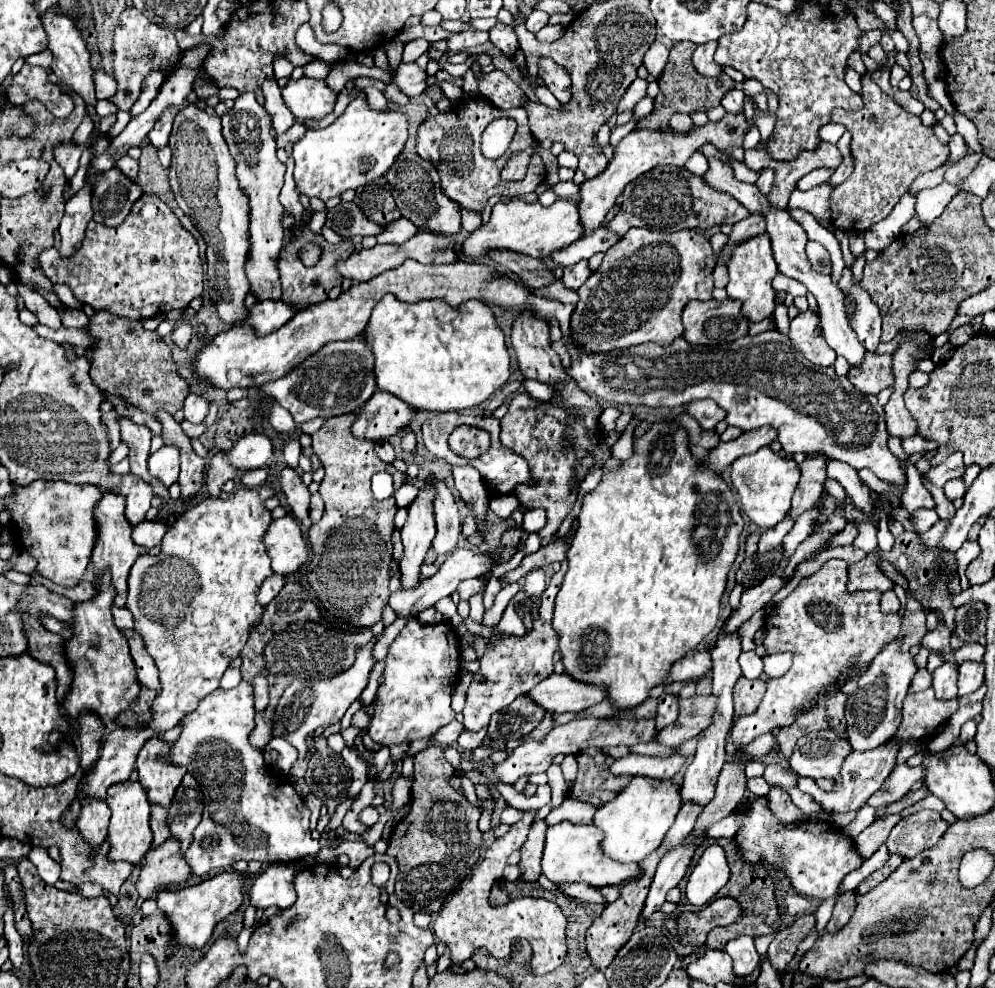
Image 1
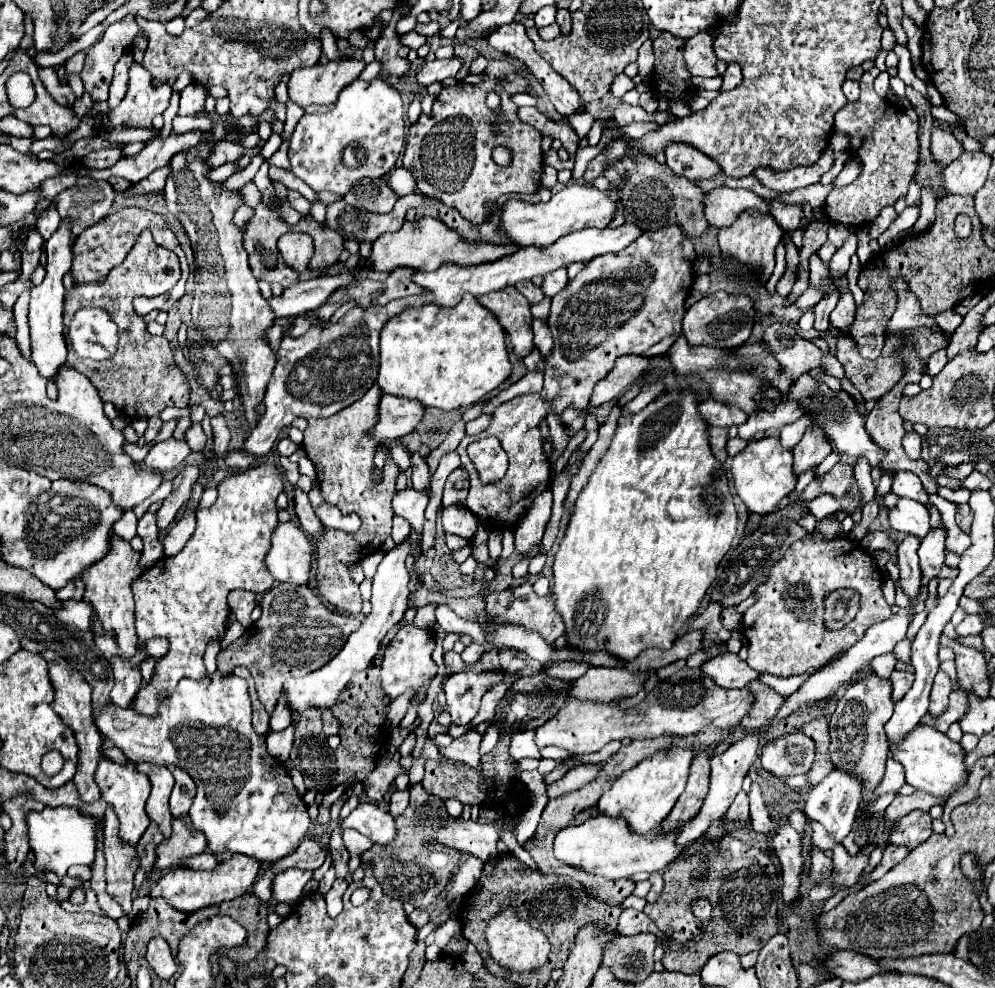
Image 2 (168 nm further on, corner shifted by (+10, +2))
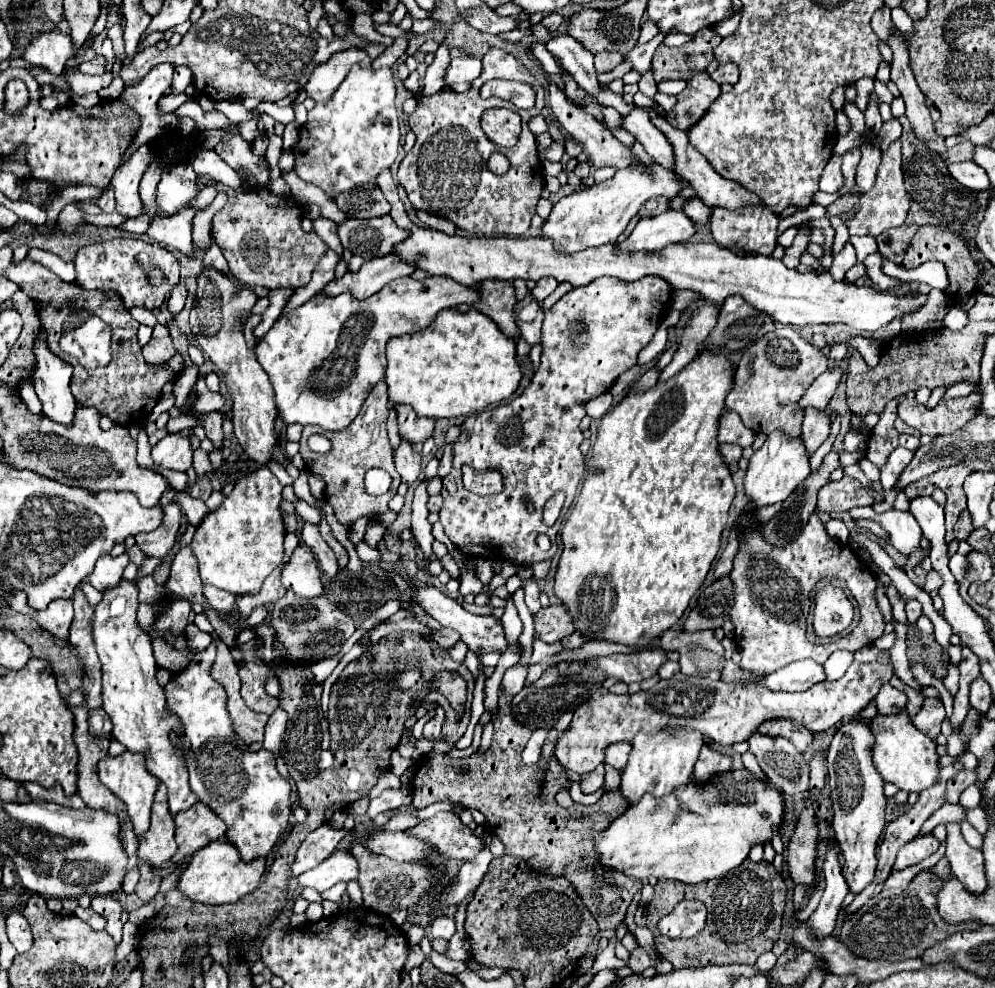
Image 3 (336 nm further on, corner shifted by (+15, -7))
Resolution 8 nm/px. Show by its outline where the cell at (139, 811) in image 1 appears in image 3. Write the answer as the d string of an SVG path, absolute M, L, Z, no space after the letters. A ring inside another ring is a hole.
M125 751L123 755L117 755L117 757L107 755L105 759L99 761L99 779L129 807L129 817L133 821L133 829L137 831L137 835L145 833L145 829L149 829L151 805L159 787L159 779L153 777L145 767L145 757L131 751Z

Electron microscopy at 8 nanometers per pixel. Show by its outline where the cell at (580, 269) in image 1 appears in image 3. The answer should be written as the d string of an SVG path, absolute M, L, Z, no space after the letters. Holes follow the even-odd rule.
M543 277L537 281L537 287L531 291L531 297L535 297L537 301L543 301L547 295L551 295L557 287L557 281L553 277Z

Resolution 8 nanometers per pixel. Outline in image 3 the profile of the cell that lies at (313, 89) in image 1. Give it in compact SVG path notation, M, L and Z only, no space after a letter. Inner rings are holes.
M355 47L333 53L333 57L329 61L325 61L323 65L319 65L313 71L309 83L305 85L305 91L317 103L325 103L325 101L329 101L329 97L335 93L335 89L341 85L341 81L347 77L349 69L355 63L359 63L363 67L371 67L371 61L373 59L363 49L355 49Z

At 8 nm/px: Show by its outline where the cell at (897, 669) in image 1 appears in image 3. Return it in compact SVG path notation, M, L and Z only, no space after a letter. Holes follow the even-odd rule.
M849 719L833 737L831 749L827 753L827 771L829 787L833 801L833 827L835 837L839 839L845 865L843 877L849 885L849 891L859 895L875 877L877 867L877 841L885 827L885 795L883 795L883 777L877 773L871 761L873 733L869 723Z

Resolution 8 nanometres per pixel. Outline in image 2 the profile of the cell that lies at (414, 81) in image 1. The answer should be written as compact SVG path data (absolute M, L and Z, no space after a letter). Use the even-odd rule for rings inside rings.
M454 58L454 60L430 60L424 64L422 70L418 70L416 82L420 86L430 86L432 82L440 82L444 78L456 76L460 66L462 66L462 62L458 58Z

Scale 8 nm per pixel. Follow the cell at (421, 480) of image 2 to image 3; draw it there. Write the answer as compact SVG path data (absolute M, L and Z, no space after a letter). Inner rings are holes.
M401 439L401 445L393 451L397 473L403 483L415 483L421 473L421 455L411 447L409 441Z

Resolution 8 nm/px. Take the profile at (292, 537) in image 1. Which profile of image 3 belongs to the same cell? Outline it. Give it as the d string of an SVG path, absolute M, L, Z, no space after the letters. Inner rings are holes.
M299 545L297 551L291 555L291 561L283 567L281 581L287 589L295 591L299 597L305 599L319 597L325 591L321 583L319 565L311 549L305 549L305 545Z

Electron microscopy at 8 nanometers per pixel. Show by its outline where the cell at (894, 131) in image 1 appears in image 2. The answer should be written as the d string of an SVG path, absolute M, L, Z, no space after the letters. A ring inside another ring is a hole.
M876 66L864 72L860 78L860 98L856 102L848 102L834 116L834 128L850 136L850 146L862 164L862 172L852 184L844 188L834 188L828 194L824 212L828 220L852 228L870 224L884 206L892 206L900 196L908 192L908 184L920 156L918 124L912 122L904 114L904 110L874 92L872 84L878 74L880 70Z

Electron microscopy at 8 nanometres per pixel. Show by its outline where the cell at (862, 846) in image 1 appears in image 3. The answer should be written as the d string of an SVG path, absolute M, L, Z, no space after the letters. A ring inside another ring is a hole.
M961 771L953 781L947 783L947 803L957 803L959 795L975 783L977 773L975 771Z

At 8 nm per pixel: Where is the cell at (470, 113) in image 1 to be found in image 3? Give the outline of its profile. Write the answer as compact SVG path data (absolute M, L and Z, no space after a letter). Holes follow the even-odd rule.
M493 47L493 49L489 49L485 53L485 57L483 57L483 73L481 73L481 77L477 77L471 83L471 89L469 91L465 91L465 93L439 91L439 93L429 95L429 97L419 97L415 113L409 115L409 127L415 133L417 141L415 141L415 147L401 161L399 173L397 173L397 181L399 181L399 185L405 187L405 191L409 195L409 201L411 201L411 205L415 209L423 209L423 211L433 213L437 217L449 219L449 221L455 223L457 229L463 229L463 231L467 231L471 235L485 235L485 237L493 237L493 235L523 237L529 231L529 227L531 227L531 217L535 213L535 205L541 199L541 191L543 191L543 167L541 167L541 161L539 161L539 155L537 155L535 135L527 127L527 121L533 115L539 115L541 109L545 107L543 85L541 83L533 83L533 87L537 91L537 103L535 103L533 109L525 111L525 109L517 109L513 103L503 101L503 99L481 99L479 89L489 79L533 81L533 75L527 71L527 67L515 55L511 55L511 53L503 51L503 49ZM491 107L507 107L507 109L513 109L515 113L521 115L521 119L523 119L523 131L521 131L519 143L515 147L511 147L511 149L499 149L483 133L483 129L481 129L481 115L483 115L483 111L487 111ZM497 151L505 153L507 159L509 159L509 171L505 175L495 175L487 167L489 155L491 153L497 153Z

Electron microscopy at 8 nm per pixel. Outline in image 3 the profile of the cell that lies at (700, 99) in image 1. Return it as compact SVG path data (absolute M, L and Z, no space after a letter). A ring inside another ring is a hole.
M701 29L691 43L681 47L659 45L653 55L653 75L655 81L667 79L691 79L697 72L707 69L713 61L713 49L721 43L721 37L713 29Z

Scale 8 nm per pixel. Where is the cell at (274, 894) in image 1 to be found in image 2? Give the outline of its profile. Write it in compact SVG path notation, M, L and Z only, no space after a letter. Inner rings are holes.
M288 868L278 872L272 880L272 900L276 904L292 904L302 896L308 880L312 880L312 872L304 872L300 868Z

